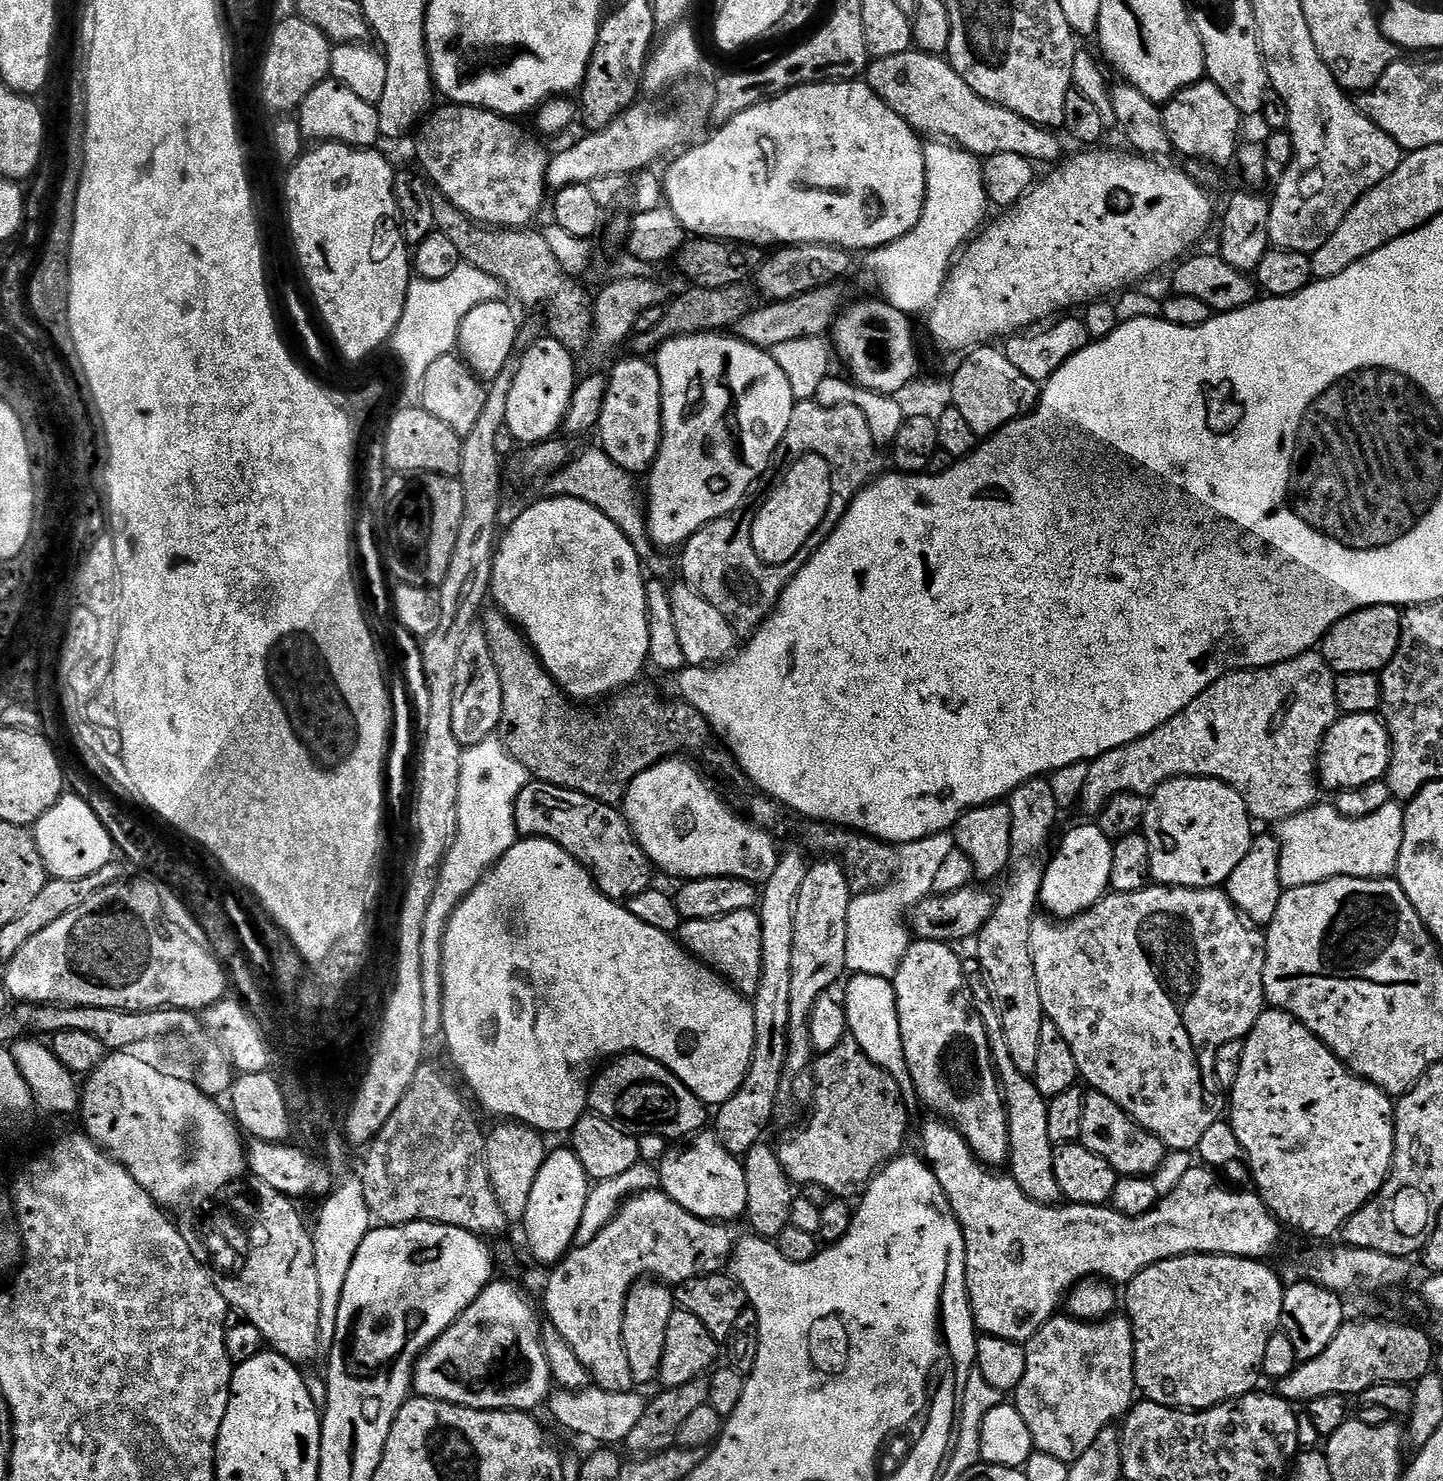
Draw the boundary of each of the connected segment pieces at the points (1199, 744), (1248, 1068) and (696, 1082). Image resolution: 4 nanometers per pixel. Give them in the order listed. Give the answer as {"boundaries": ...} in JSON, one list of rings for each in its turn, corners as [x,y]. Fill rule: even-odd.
{"boundaries":[[[[1319,651],[1304,652],[1301,656],[1281,664],[1271,664],[1268,668],[1229,672],[1198,694],[1198,698],[1194,698],[1194,702],[1190,702],[1190,706],[1183,708],[1177,716],[1170,718],[1170,722],[1158,726],[1158,730],[1091,761],[1078,808],[1096,814],[1114,794],[1133,792],[1135,796],[1147,797],[1168,780],[1203,776],[1229,784],[1240,795],[1242,802],[1246,802],[1249,816],[1257,821],[1285,820],[1317,803],[1318,757],[1324,735],[1336,719],[1336,676]]],[[[1265,1010],[1261,1012],[1258,1022],[1248,1031],[1244,1037],[1244,1049],[1240,1055],[1240,1069],[1234,1086],[1230,1089],[1230,1108],[1232,1104],[1232,1118],[1230,1125],[1234,1135],[1240,1143],[1240,1151],[1243,1159],[1248,1159],[1248,1168],[1252,1171],[1252,1180],[1255,1191],[1258,1193],[1265,1206],[1272,1211],[1273,1216],[1281,1225],[1297,1228],[1308,1236],[1317,1236],[1317,1241],[1324,1242],[1327,1236],[1332,1236],[1341,1231],[1344,1223],[1348,1221],[1356,1211],[1367,1204],[1373,1196],[1380,1193],[1380,1187],[1388,1180],[1388,1172],[1392,1169],[1394,1158],[1394,1142],[1396,1141],[1396,1114],[1394,1111],[1393,1097],[1374,1086],[1369,1080],[1356,1076],[1338,1059],[1334,1053],[1302,1022],[1298,1022],[1288,1012],[1279,1010]]],[[[517,839],[514,847],[484,873],[472,893],[453,910],[442,942],[442,974],[442,1040],[448,1043],[448,1052],[457,1070],[464,1075],[465,1082],[472,1087],[473,1094],[480,1099],[486,1111],[500,1116],[496,1118],[527,1124],[541,1134],[571,1133],[577,1120],[586,1115],[588,1089],[594,1069],[609,1058],[635,1054],[657,1060],[705,1105],[719,1106],[736,1093],[738,1086],[742,1086],[750,1058],[754,1054],[754,1010],[751,999],[741,996],[725,977],[709,968],[703,960],[696,959],[669,933],[654,930],[654,926],[646,926],[646,922],[638,922],[638,918],[634,918],[634,914],[630,914],[623,903],[604,895],[596,887],[592,875],[553,840]]]]}

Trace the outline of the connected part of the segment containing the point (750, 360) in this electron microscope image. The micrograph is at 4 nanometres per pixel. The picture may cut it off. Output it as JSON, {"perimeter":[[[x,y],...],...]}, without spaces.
{"perimeter":[[[699,332],[693,336],[679,336],[667,340],[654,353],[654,363],[660,379],[660,394],[662,396],[662,436],[660,438],[660,452],[656,455],[652,467],[646,473],[648,479],[648,496],[646,492],[646,517],[649,538],[660,550],[676,550],[691,538],[702,526],[714,522],[723,516],[737,511],[744,500],[744,495],[752,488],[756,475],[772,460],[772,455],[784,443],[786,426],[790,426],[790,414],[798,401],[792,396],[790,382],[786,382],[786,374],[782,374],[778,362],[774,362],[771,351],[750,346],[750,342],[742,342],[734,334],[724,332]]]}

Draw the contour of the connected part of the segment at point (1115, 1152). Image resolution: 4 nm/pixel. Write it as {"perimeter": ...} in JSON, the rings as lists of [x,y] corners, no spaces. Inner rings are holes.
{"perimeter":[[[1091,1090],[1084,1092],[1084,1105],[1082,1106],[1082,1134],[1080,1135],[1079,1143],[1084,1144],[1094,1154],[1106,1158],[1106,1162],[1110,1162],[1110,1166],[1114,1166],[1114,1170],[1120,1176],[1151,1177],[1159,1170],[1160,1163],[1164,1161],[1166,1155],[1164,1144],[1157,1136],[1150,1134],[1150,1130],[1143,1128],[1138,1121],[1131,1120],[1117,1104],[1110,1102],[1110,1098],[1106,1098],[1106,1094]]]}

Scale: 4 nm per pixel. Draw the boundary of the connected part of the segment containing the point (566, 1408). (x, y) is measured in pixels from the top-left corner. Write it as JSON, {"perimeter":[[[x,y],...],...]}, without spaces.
{"perimeter":[[[589,1386],[578,1390],[577,1392],[567,1392],[565,1388],[556,1388],[549,1395],[546,1401],[546,1408],[552,1411],[552,1416],[565,1428],[568,1432],[573,1432],[576,1436],[585,1436],[588,1440],[597,1440],[597,1445],[612,1446],[608,1444],[623,1445],[628,1439],[630,1430],[634,1430],[634,1426],[638,1426],[639,1419],[642,1414],[646,1414],[648,1409],[648,1400],[645,1397],[640,1397],[639,1391],[633,1390],[630,1392],[611,1392],[610,1390],[602,1390],[595,1386]]]}

